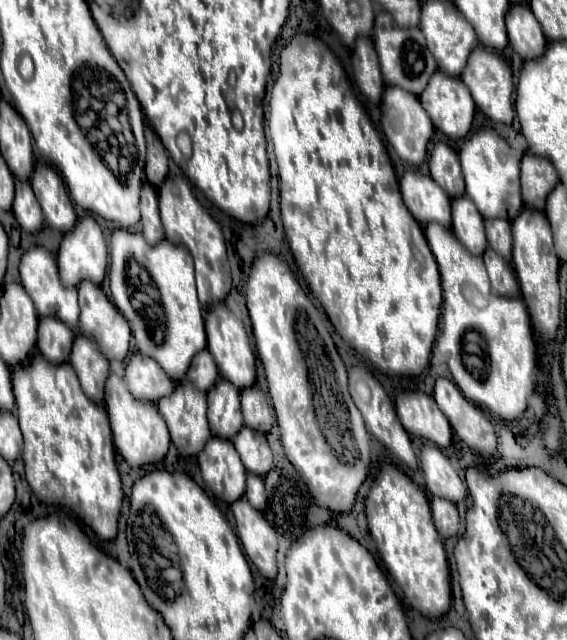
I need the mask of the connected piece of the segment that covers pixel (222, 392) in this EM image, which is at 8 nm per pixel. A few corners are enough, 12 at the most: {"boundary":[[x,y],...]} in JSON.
{"boundary":[[224,377],[208,391],[212,435],[244,427],[238,387]]}

